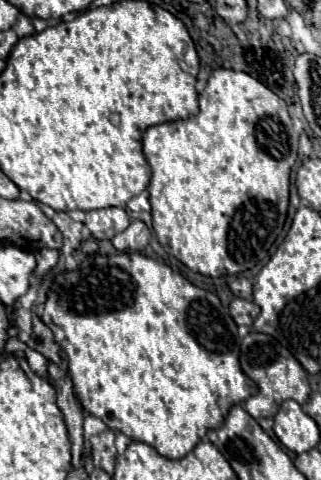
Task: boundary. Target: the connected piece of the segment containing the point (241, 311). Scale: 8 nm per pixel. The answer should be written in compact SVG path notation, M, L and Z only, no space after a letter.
M233 299L229 305L229 313L235 319L235 323L247 325L249 329L253 325L253 319L259 315L259 311L261 309L253 301L247 301L247 299Z

